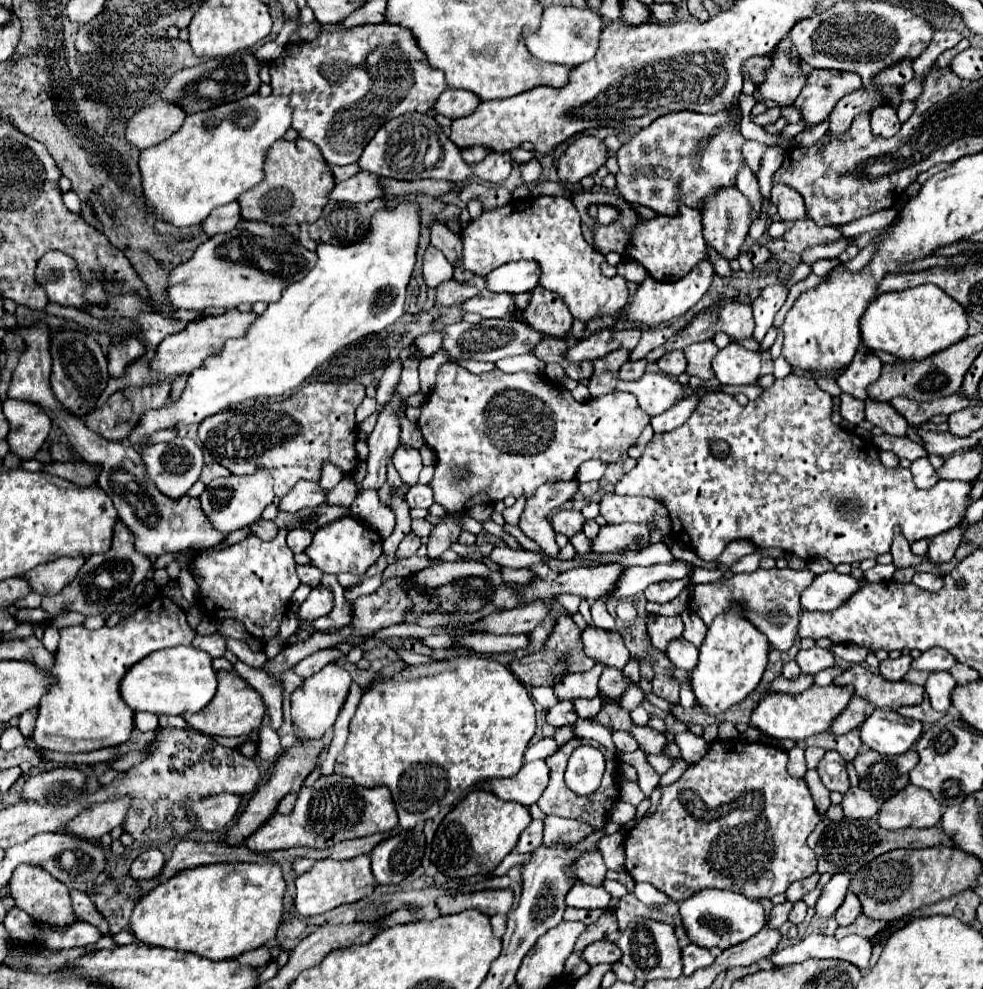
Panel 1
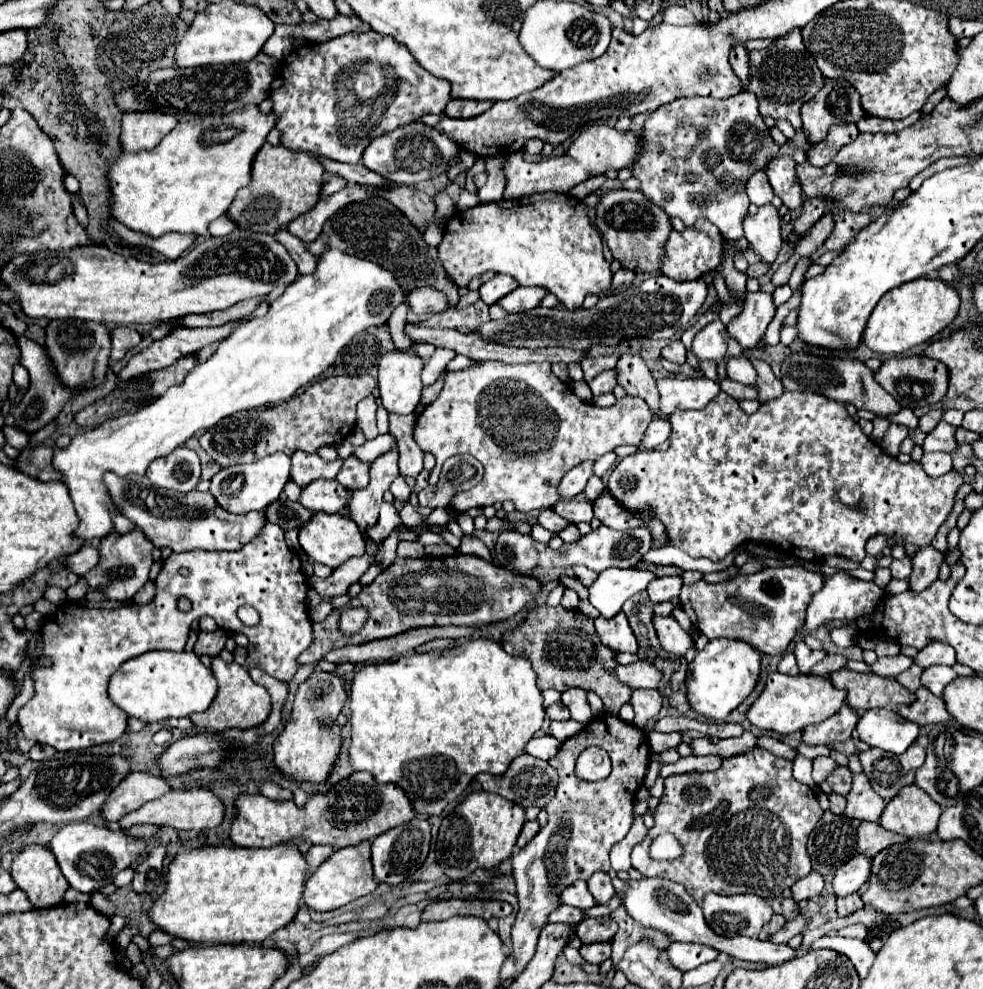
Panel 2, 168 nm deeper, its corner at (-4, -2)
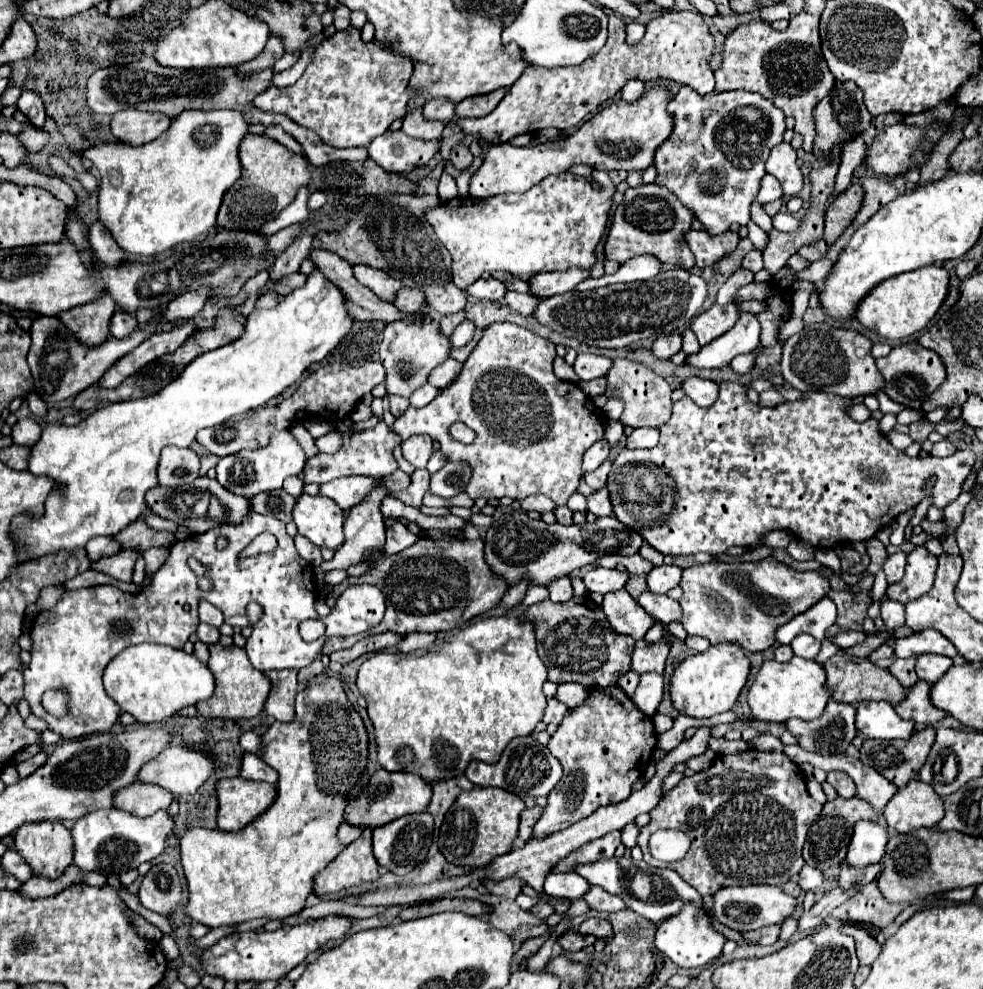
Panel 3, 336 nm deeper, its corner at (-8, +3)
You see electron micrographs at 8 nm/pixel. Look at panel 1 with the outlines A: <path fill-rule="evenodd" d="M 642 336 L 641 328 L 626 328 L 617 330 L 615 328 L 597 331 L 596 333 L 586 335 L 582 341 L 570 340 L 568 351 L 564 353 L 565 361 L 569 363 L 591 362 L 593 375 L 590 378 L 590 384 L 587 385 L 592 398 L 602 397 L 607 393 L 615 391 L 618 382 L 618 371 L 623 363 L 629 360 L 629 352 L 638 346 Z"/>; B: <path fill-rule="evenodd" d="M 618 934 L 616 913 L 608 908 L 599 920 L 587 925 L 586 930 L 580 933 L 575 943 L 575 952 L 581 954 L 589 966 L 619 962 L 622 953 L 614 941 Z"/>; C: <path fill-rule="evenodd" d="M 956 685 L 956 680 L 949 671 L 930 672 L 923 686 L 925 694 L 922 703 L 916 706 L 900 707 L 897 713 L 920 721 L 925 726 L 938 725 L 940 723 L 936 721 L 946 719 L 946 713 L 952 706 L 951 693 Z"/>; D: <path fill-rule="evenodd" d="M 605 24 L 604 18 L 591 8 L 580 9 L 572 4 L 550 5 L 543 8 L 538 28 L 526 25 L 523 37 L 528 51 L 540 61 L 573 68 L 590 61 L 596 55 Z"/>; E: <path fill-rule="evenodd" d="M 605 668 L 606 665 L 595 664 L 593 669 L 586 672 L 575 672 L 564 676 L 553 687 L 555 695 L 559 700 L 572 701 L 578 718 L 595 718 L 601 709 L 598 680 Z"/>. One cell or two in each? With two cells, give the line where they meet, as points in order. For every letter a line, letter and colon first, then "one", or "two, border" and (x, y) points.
A: two, border (629, 351), (625, 348), (616, 348), (606, 355), (590, 361)
B: two, border (613, 941), (610, 939), (596, 940), (588, 944), (581, 953)
C: two, border (926, 693), (931, 706), (945, 714)
D: one
E: two, border (598, 696), (592, 698), (577, 697), (573, 702)

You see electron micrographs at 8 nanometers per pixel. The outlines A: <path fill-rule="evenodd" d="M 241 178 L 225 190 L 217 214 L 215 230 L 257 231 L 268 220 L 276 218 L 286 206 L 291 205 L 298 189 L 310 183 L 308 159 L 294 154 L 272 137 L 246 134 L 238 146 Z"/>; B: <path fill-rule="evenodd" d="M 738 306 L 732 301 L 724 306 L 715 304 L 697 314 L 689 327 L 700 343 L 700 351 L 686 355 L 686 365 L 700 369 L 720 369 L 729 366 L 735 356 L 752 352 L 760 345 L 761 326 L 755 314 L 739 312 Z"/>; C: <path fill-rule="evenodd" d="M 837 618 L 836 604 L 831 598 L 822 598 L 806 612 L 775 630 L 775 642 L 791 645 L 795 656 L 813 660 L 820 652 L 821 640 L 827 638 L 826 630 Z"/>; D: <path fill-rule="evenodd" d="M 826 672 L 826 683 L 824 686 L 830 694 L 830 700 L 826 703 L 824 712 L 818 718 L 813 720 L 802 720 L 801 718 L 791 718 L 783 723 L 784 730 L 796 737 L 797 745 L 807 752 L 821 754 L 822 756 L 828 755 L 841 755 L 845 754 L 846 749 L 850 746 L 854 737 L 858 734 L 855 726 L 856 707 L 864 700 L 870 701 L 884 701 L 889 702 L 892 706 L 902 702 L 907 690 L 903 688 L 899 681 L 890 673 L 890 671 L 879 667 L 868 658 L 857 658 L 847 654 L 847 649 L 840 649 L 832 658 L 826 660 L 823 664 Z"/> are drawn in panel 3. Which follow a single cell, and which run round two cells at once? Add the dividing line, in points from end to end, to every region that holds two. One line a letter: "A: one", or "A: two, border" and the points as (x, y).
A: one
B: two, border (739, 312), (731, 328), (700, 347)
C: two, border (820, 640), (803, 632), (796, 635), (791, 640), (791, 644)
D: two, border (830, 699), (851, 703), (855, 707)

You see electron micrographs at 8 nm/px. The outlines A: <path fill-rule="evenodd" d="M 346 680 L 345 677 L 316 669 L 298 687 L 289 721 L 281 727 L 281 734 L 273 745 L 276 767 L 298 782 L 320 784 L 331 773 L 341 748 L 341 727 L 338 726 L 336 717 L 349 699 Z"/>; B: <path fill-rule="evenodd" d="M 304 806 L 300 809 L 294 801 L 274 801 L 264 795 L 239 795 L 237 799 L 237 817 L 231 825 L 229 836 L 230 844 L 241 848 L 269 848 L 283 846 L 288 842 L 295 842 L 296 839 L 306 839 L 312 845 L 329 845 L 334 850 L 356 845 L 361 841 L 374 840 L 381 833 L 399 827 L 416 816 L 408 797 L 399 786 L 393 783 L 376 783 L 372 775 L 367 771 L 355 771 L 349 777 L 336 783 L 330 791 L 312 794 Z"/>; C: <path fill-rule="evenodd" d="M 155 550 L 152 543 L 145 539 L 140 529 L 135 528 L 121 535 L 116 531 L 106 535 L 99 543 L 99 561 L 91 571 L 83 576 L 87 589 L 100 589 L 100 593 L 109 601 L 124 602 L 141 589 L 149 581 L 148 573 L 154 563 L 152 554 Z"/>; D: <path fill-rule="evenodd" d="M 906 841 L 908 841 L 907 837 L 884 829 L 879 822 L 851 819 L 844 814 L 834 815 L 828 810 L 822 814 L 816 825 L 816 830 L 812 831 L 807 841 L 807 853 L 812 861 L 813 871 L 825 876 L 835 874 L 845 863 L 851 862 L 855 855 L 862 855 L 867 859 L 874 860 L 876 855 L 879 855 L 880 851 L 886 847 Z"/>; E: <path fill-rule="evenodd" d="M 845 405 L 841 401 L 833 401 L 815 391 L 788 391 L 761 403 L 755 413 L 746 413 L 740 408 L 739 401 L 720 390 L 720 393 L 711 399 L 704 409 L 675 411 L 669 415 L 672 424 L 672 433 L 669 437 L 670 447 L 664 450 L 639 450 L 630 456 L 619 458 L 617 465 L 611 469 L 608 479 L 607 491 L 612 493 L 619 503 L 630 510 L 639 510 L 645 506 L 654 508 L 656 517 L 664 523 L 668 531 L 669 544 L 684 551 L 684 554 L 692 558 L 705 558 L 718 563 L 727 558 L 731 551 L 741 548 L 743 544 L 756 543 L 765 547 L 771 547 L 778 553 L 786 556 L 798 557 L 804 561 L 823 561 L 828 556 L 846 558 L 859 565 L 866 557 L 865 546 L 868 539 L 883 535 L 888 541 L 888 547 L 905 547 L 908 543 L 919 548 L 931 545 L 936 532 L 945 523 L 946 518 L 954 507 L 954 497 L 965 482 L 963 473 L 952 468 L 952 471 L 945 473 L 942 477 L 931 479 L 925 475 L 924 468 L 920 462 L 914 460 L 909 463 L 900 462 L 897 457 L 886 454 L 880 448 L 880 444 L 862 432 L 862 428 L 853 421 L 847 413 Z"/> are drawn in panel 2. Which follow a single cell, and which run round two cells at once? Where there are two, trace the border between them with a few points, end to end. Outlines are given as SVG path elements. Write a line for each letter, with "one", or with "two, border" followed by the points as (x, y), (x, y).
A: one
B: one
C: one
D: one
E: one

